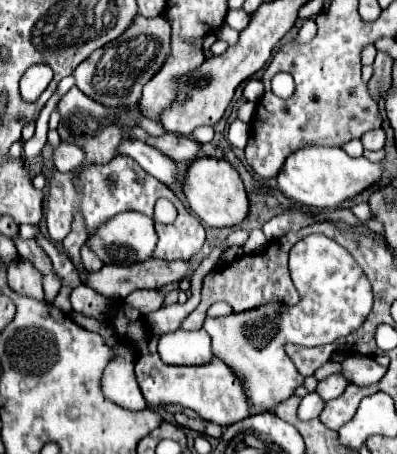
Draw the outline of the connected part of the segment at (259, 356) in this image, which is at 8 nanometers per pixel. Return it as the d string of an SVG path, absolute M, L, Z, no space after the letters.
M341 248L341 262L329 262L325 266L325 282L321 282L321 290L317 290L315 298L317 300L313 302L301 302L295 306L283 302L257 306L253 310L261 312L253 314L251 320L247 320L247 312L233 312L229 316L207 318L203 324L213 340L213 354L241 378L247 398L253 404L261 404L267 412L273 412L275 404L287 400L293 390L303 384L303 376L287 356L285 346L319 346L347 336L363 324L373 306L369 280L345 248Z

